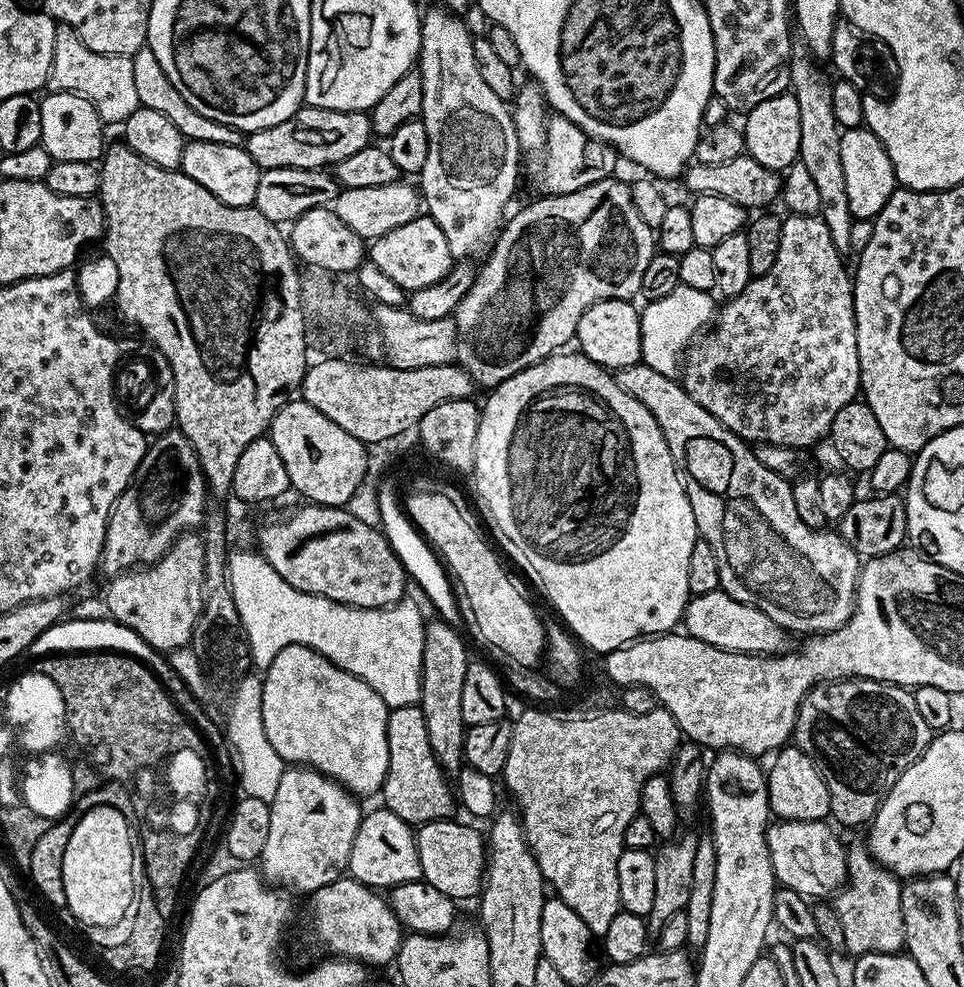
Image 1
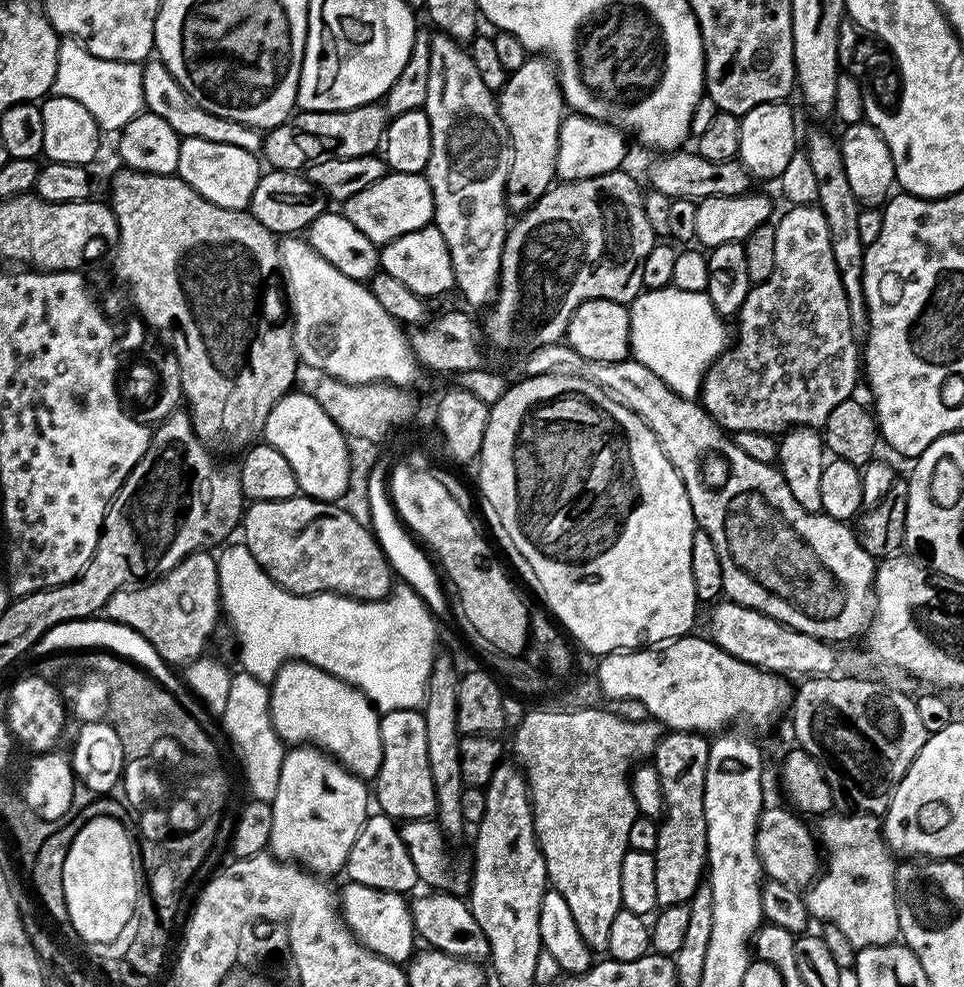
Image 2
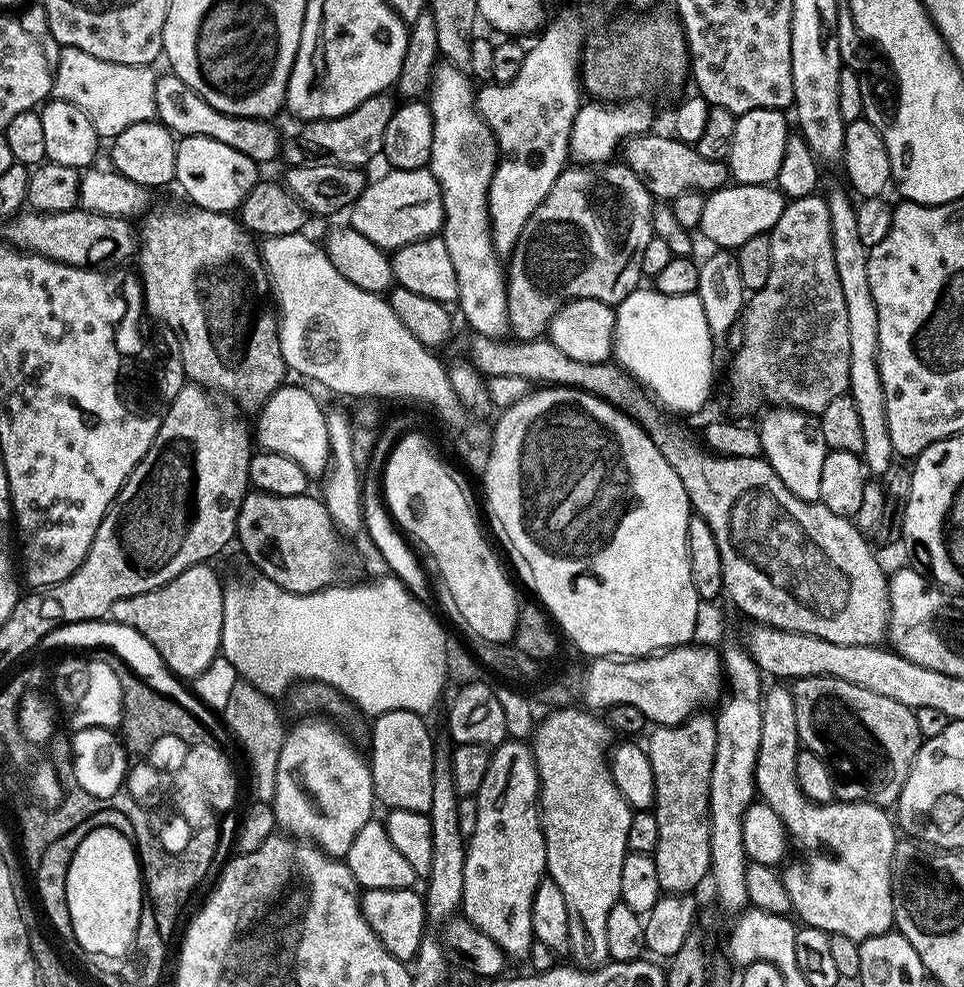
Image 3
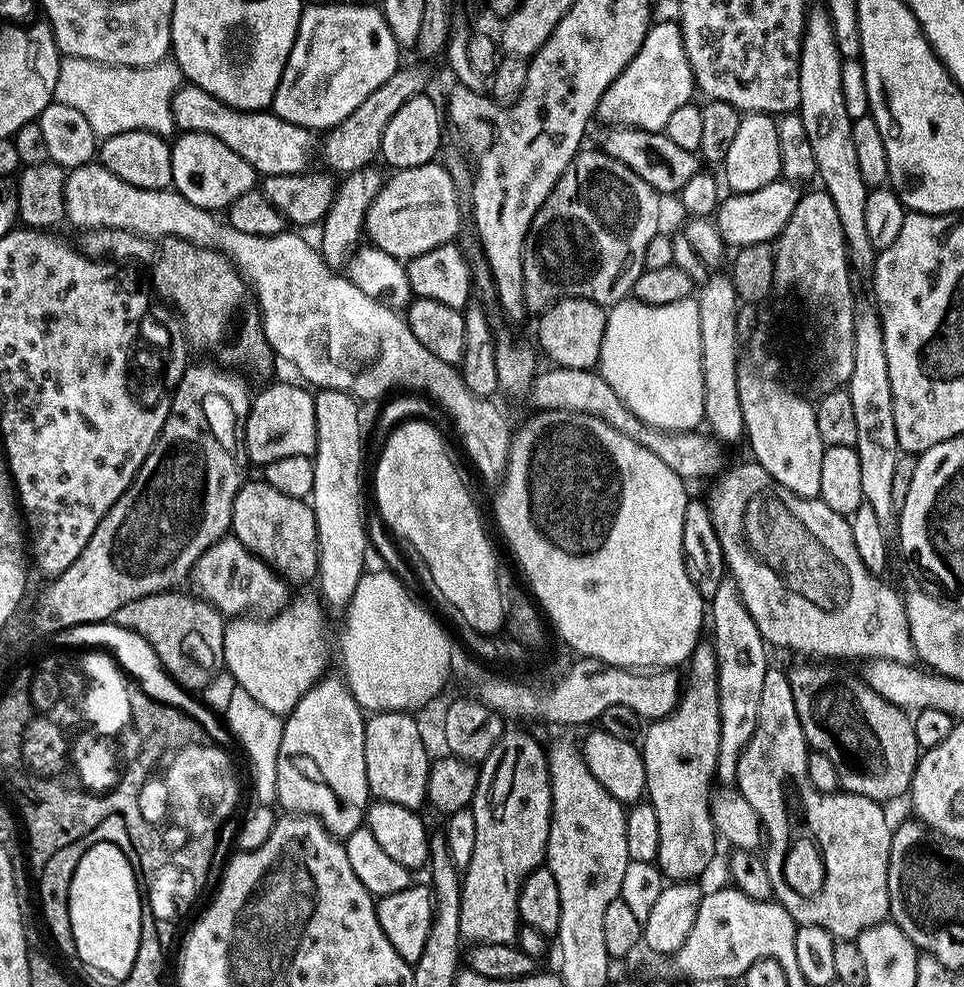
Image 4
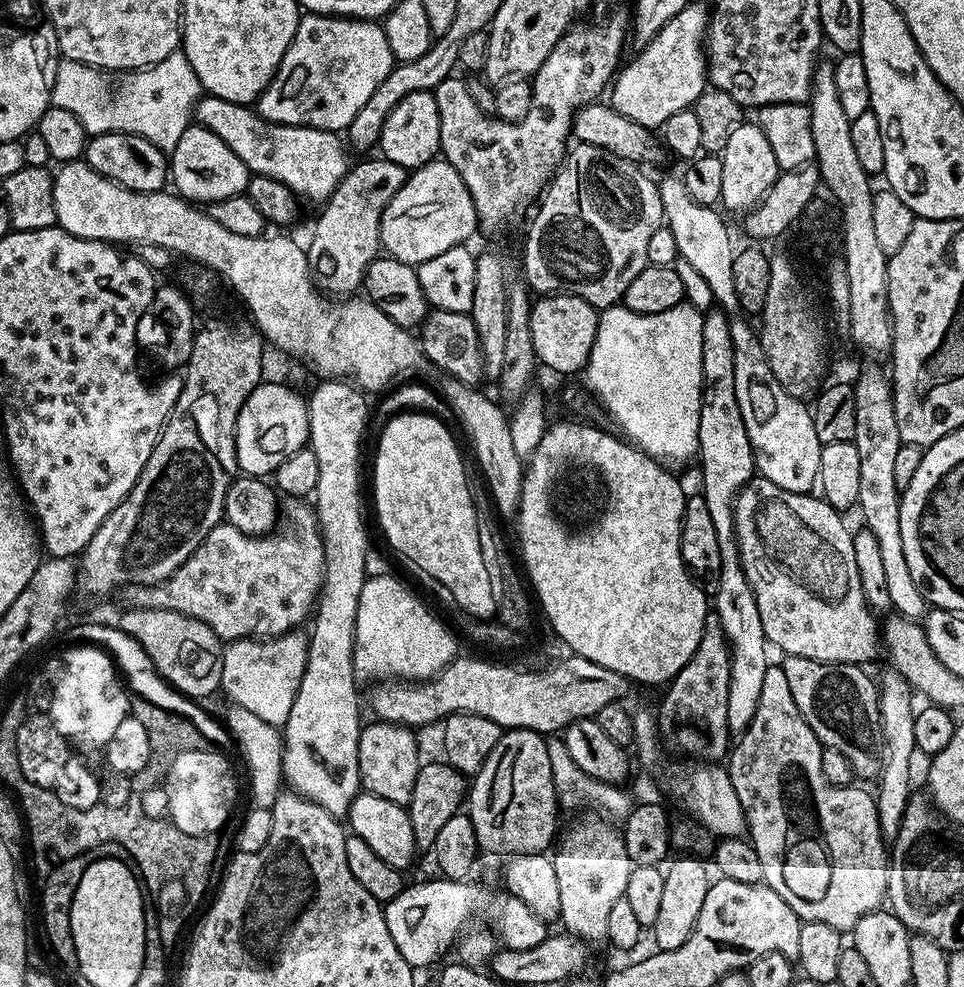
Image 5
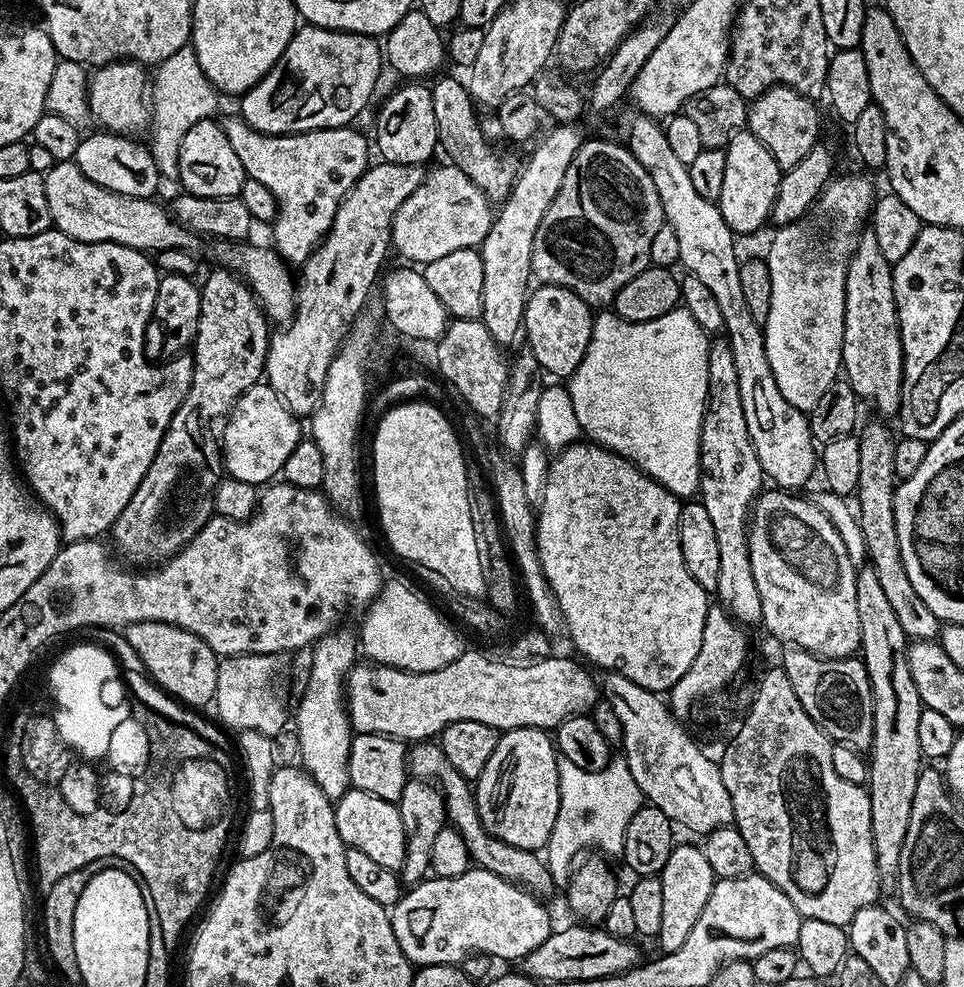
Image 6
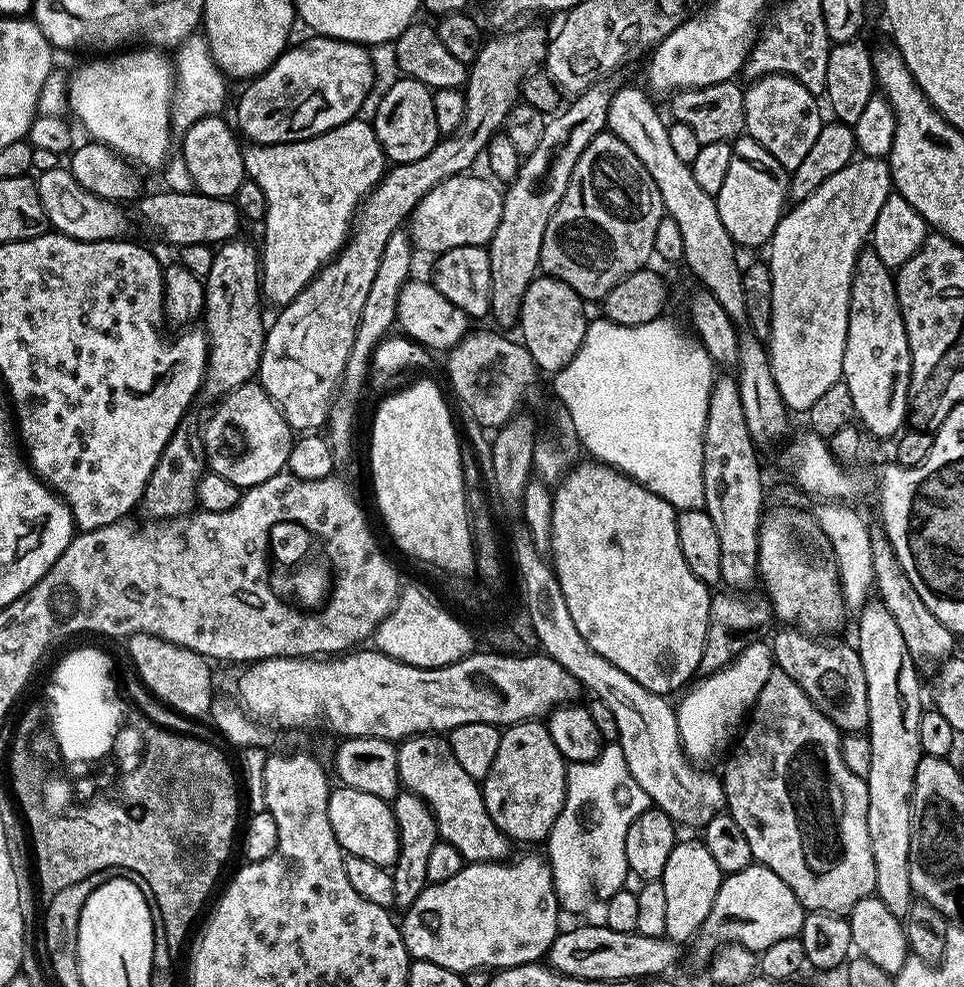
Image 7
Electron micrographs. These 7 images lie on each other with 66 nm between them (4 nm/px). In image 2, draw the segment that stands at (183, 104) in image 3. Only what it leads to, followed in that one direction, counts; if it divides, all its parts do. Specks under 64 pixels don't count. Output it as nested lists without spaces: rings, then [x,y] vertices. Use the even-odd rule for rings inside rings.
[[[152,58],[142,67],[142,92],[144,94],[144,108],[158,114],[158,118],[166,118],[170,126],[174,126],[176,133],[183,137],[197,136],[206,138],[206,142],[226,142],[226,146],[238,146],[247,152],[259,153],[262,148],[262,132],[259,128],[251,128],[242,122],[234,122],[230,118],[211,116],[202,106],[195,104],[178,86],[174,74],[166,70],[166,66],[159,58]]]

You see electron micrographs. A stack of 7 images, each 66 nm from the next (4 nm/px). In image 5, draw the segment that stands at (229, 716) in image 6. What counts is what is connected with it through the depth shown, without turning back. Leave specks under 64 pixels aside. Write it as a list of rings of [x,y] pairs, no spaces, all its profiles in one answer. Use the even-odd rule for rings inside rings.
[[[300,630],[268,639],[249,638],[231,641],[223,649],[223,666],[220,686],[233,705],[252,716],[262,718],[276,727],[289,720],[290,706],[298,694],[302,674],[308,661],[308,636]]]

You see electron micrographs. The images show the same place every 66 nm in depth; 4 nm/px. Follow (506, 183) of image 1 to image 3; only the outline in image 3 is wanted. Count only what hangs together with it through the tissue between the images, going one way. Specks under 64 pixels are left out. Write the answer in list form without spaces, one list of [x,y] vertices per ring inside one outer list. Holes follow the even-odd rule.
[[[440,62],[432,74],[430,89],[430,107],[434,122],[434,138],[432,153],[428,159],[428,168],[440,187],[444,203],[444,226],[442,239],[446,242],[446,250],[450,250],[450,262],[454,262],[454,274],[458,278],[458,294],[456,300],[460,304],[460,312],[468,319],[469,329],[473,333],[504,338],[509,335],[508,327],[508,286],[506,272],[501,257],[496,255],[492,244],[492,226],[488,222],[488,187],[498,163],[498,145],[496,133],[490,125],[485,124],[484,117],[476,109],[473,81],[469,73],[462,68],[455,68],[447,62]]]

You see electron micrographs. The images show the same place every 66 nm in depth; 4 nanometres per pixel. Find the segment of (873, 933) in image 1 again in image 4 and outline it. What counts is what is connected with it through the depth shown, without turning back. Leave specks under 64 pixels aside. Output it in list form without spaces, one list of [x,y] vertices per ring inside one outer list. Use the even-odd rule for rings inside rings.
[[[769,667],[758,701],[758,726],[754,726],[754,738],[750,738],[746,750],[742,750],[734,782],[740,786],[739,795],[754,806],[754,814],[758,814],[760,819],[766,841],[762,855],[766,870],[770,870],[773,897],[791,914],[797,925],[822,926],[834,938],[855,940],[862,930],[889,919],[888,863],[894,828],[891,823],[888,825],[888,816],[877,801],[843,790],[819,792],[814,782],[810,782],[809,751],[802,722],[798,722],[788,673],[783,667]]]

